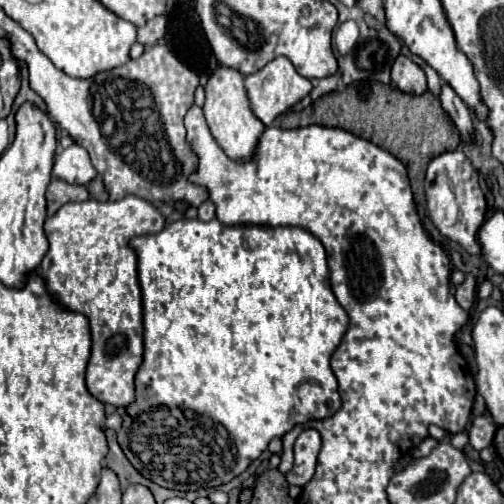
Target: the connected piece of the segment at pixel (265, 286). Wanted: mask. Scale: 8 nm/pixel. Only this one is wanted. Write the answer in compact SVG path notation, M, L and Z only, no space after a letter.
M183 218L165 226L157 234L135 236L131 240L131 248L137 252L139 284L143 292L145 356L135 376L135 402L131 402L123 412L123 424L117 432L117 442L137 472L163 488L181 492L219 488L237 478L255 458L259 458L273 438L285 436L297 424L329 418L341 408L341 396L337 392L337 380L329 360L349 326L349 316L331 290L325 248L313 234L303 228L289 226L223 226L219 220L201 222Z

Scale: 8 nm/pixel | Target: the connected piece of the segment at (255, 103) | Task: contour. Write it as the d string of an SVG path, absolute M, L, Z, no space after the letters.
M283 56L275 58L273 62L267 62L259 72L245 78L245 90L251 100L251 110L265 126L269 126L279 114L283 114L287 108L305 98L311 92L311 88L313 88L311 82L301 74L297 74L293 64Z

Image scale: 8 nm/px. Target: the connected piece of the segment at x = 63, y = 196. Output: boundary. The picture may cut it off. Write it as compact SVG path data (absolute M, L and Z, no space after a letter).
M53 178L47 188L47 214L53 216L65 202L77 202L77 200L89 200L87 186L75 186L59 178Z

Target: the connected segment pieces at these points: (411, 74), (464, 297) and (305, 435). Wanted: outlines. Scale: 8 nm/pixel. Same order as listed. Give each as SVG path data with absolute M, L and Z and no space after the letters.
M399 54L391 68L391 82L409 94L423 94L427 90L427 78L425 72L413 64L407 56Z
M467 274L465 282L461 286L457 286L455 298L457 298L457 304L463 310L471 310L473 308L473 304L475 304L475 276L473 274Z
M303 430L294 444L293 468L287 472L287 482L293 486L305 486L317 464L317 454L321 448L321 436L317 430Z

